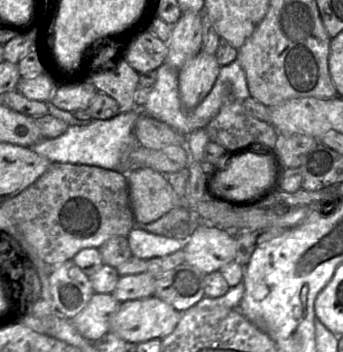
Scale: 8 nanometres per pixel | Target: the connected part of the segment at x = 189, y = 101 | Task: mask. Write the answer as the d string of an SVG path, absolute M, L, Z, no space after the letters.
M199 52L178 71L179 95L185 109L199 105L213 88L220 71L215 55Z

